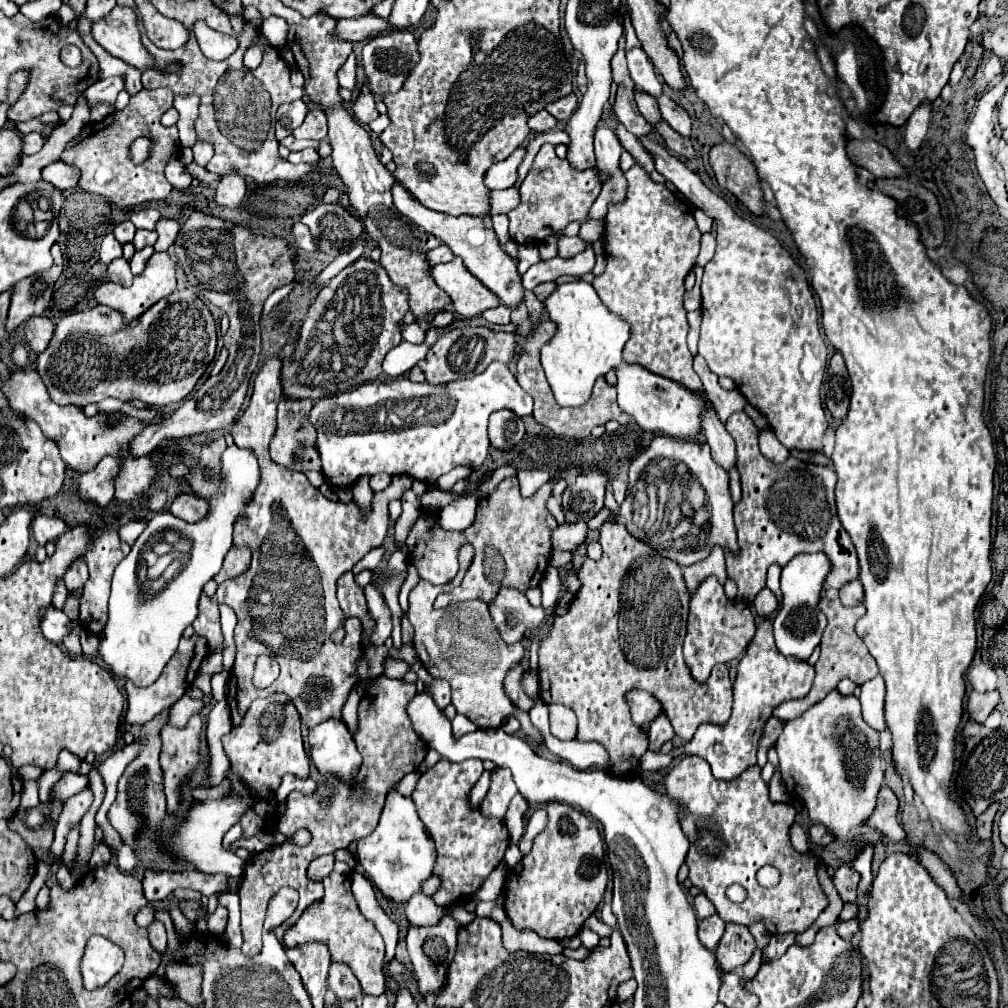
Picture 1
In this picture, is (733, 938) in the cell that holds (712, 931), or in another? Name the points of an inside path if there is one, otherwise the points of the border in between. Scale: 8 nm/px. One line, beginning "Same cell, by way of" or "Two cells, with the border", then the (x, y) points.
Two cells, with the border (714, 951), (715, 948), (718, 946), (718, 943), (720, 942), (722, 935), (725, 933), (727, 922)

